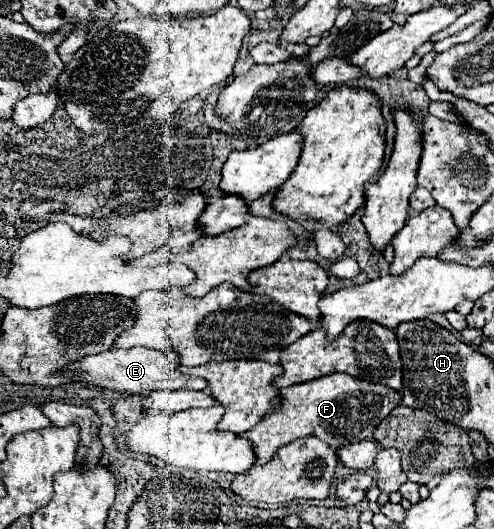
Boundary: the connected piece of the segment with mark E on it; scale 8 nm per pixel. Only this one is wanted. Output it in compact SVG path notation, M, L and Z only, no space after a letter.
M131 347L131 349L107 349L97 355L85 355L83 359L71 363L71 371L81 371L85 377L81 383L107 387L119 393L135 393L135 395L149 395L155 389L175 391L175 389L207 389L207 381L201 377L183 375L179 371L179 355L169 351L157 351L147 347Z

